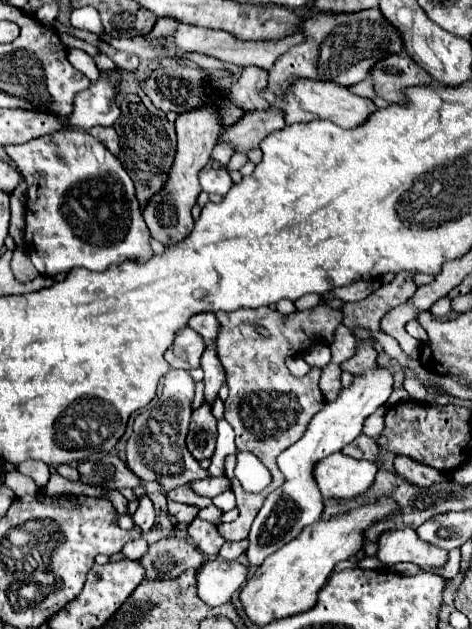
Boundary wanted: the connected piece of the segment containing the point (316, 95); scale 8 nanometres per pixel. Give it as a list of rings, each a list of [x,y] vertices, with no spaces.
[[[299,80],[299,84],[293,84],[287,90],[287,104],[283,102],[285,120],[287,120],[287,114],[297,110],[297,108],[303,108],[303,110],[311,112],[315,118],[331,120],[331,122],[339,124],[341,128],[357,128],[357,126],[365,124],[367,118],[377,110],[373,100],[357,96],[349,88],[345,88],[341,84],[335,84],[335,82],[317,82],[317,80]]]

